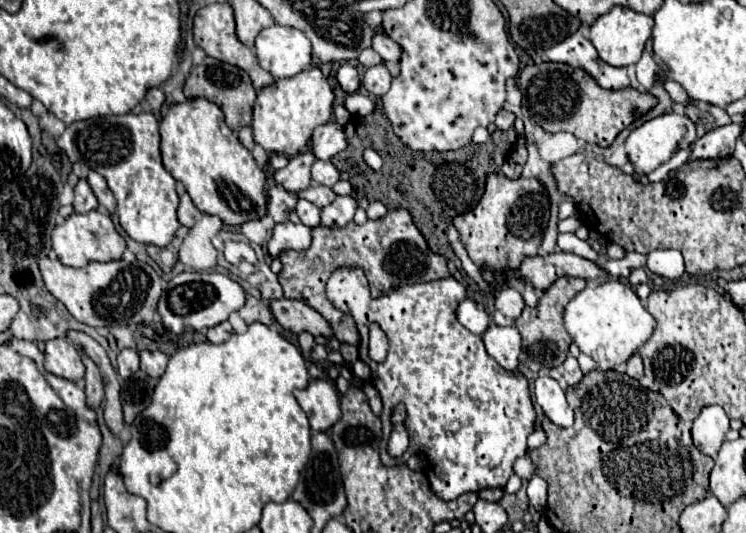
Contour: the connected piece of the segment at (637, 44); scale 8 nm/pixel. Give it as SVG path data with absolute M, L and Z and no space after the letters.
M613 6L609 12L601 14L589 28L589 40L597 48L601 60L605 60L611 66L631 66L637 64L641 58L641 52L645 48L647 38L653 30L653 18L639 14L627 6Z

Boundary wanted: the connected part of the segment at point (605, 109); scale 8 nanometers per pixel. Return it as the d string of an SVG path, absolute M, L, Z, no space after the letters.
M553 62L527 66L519 74L519 90L531 118L541 128L547 132L571 132L573 136L603 148L611 146L621 130L657 106L657 98L649 92L639 92L631 86L621 90L605 90L585 70Z

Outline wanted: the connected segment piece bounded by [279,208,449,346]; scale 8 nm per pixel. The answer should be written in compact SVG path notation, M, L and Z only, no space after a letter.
M391 210L379 220L367 220L363 226L349 222L345 228L325 228L317 226L311 230L311 246L307 250L285 250L279 252L283 270L279 274L279 284L283 286L285 298L307 300L313 310L317 310L331 326L333 336L343 344L359 344L359 332L349 314L341 314L325 296L325 282L337 266L361 266L367 274L371 296L383 296L393 288L401 288L415 282L431 282L449 276L447 260L433 254L425 238L413 224L407 210Z

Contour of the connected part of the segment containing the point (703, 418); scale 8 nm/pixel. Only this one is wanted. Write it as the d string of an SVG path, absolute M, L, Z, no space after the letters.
M705 406L701 414L695 418L693 428L691 428L693 444L703 454L715 458L727 430L729 430L729 418L725 410L721 406Z

